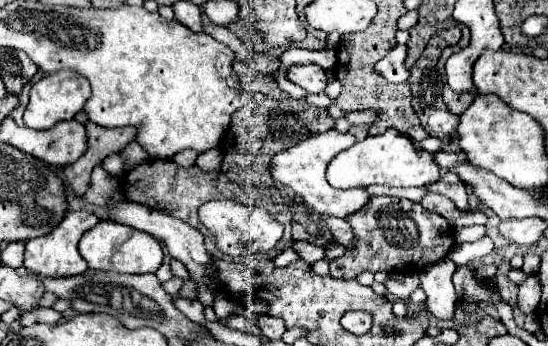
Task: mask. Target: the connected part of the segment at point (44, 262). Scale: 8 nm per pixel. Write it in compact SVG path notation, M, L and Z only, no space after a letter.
M69 210L67 216L63 218L63 222L51 234L33 238L25 244L25 262L23 262L23 266L27 268L27 272L37 274L37 276L45 276L45 278L67 278L67 276L77 276L77 274L85 272L87 262L77 252L77 244L79 244L81 236L87 230L91 230L97 222L99 222L99 218L91 212L87 212L87 210L79 210L79 212Z

